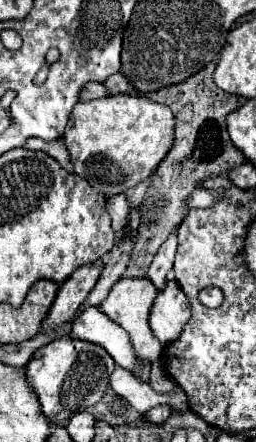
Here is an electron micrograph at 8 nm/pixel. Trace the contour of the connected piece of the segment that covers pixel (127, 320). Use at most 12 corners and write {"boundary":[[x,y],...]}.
{"boundary":[[145,277],[119,279],[99,309],[127,331],[139,363],[163,353],[149,329],[157,295]]}

